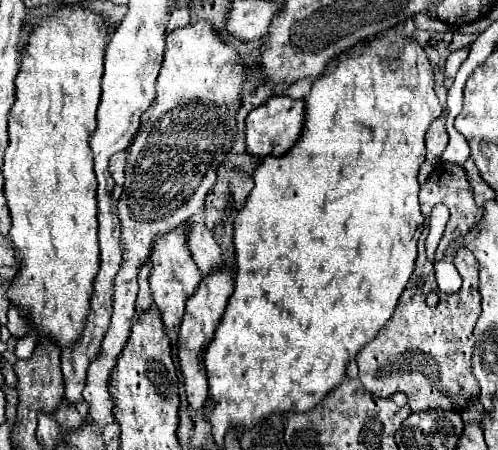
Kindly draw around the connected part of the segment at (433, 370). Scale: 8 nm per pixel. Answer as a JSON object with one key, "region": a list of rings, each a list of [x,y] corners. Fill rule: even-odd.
{"region":[[[428,222],[418,240],[418,258],[414,274],[400,296],[394,316],[388,326],[380,330],[380,334],[360,350],[356,356],[360,368],[362,386],[378,396],[392,398],[394,392],[402,390],[408,396],[408,404],[412,412],[422,410],[464,410],[470,400],[476,402],[480,394],[480,386],[472,374],[470,356],[474,346],[474,326],[480,316],[480,292],[478,292],[478,268],[476,256],[464,246],[456,250],[456,270],[462,276],[462,288],[456,294],[444,294],[438,290],[434,280],[434,262],[426,258],[424,240],[428,236]],[[418,278],[424,278],[424,284],[418,284]],[[436,292],[440,302],[436,308],[426,304],[426,294]]]}

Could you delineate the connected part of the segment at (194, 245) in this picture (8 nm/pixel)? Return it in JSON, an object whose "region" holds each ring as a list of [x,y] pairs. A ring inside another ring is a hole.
{"region":[[[198,220],[186,222],[186,242],[202,276],[224,264],[220,246],[216,244],[210,230],[202,222]]]}

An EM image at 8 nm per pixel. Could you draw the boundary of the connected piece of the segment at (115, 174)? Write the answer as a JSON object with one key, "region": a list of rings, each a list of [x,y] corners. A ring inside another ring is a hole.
{"region":[[[124,152],[114,154],[110,158],[110,174],[112,174],[112,178],[118,186],[124,184],[124,164],[126,164],[126,154]]]}

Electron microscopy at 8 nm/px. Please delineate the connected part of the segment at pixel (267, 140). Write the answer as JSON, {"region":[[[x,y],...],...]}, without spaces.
{"region":[[[272,96],[246,116],[246,148],[250,154],[266,156],[284,156],[288,148],[296,144],[304,128],[304,100],[294,100],[288,96]]]}

